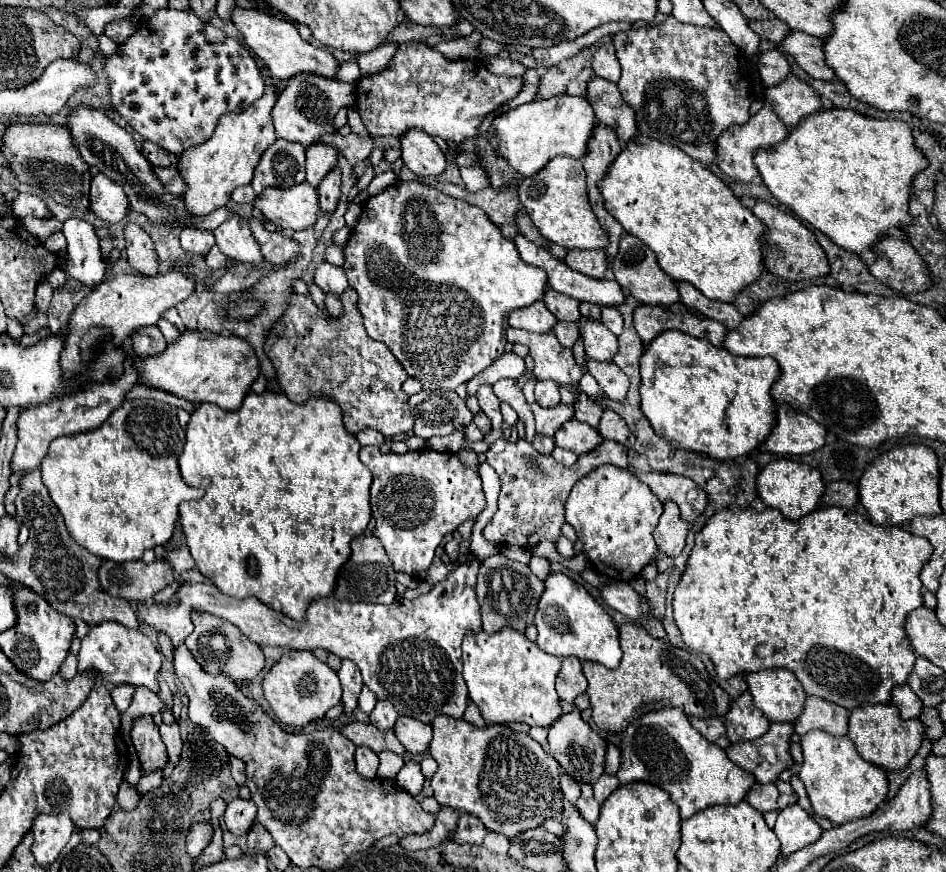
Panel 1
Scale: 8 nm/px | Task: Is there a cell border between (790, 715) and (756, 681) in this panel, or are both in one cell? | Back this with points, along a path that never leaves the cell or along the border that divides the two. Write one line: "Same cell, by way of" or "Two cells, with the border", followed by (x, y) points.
Same cell, by way of (765, 705)

